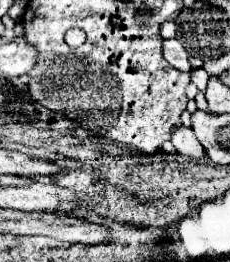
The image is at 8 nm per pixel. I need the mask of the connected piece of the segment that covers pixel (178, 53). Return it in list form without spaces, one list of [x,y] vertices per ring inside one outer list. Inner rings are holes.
[[[165,39],[163,41],[163,55],[165,59],[179,71],[191,71],[189,65],[189,53],[183,49],[183,45],[177,39]]]

